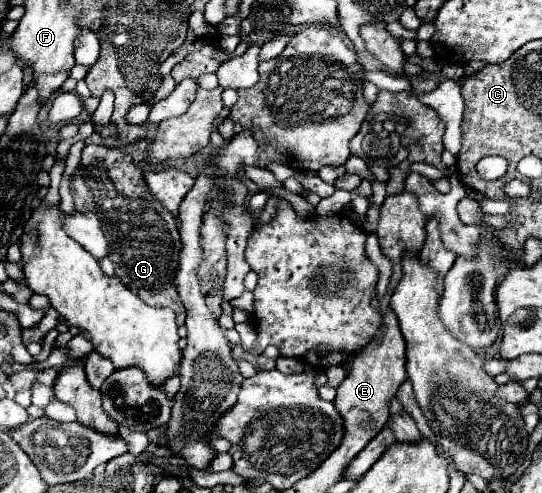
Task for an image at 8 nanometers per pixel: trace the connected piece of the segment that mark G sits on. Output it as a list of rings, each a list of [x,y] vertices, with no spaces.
[[[86,144],[82,148],[82,162],[78,172],[72,176],[70,182],[72,196],[76,210],[92,210],[102,222],[102,230],[106,232],[106,238],[110,242],[110,260],[116,266],[116,276],[132,290],[136,292],[146,304],[150,306],[168,306],[176,312],[178,324],[184,324],[186,312],[180,302],[180,296],[174,286],[174,276],[178,268],[178,252],[180,252],[180,236],[178,236],[178,222],[176,218],[148,192],[146,182],[142,178],[140,168],[132,162],[128,154],[124,154],[118,148],[106,148],[100,144]]]

